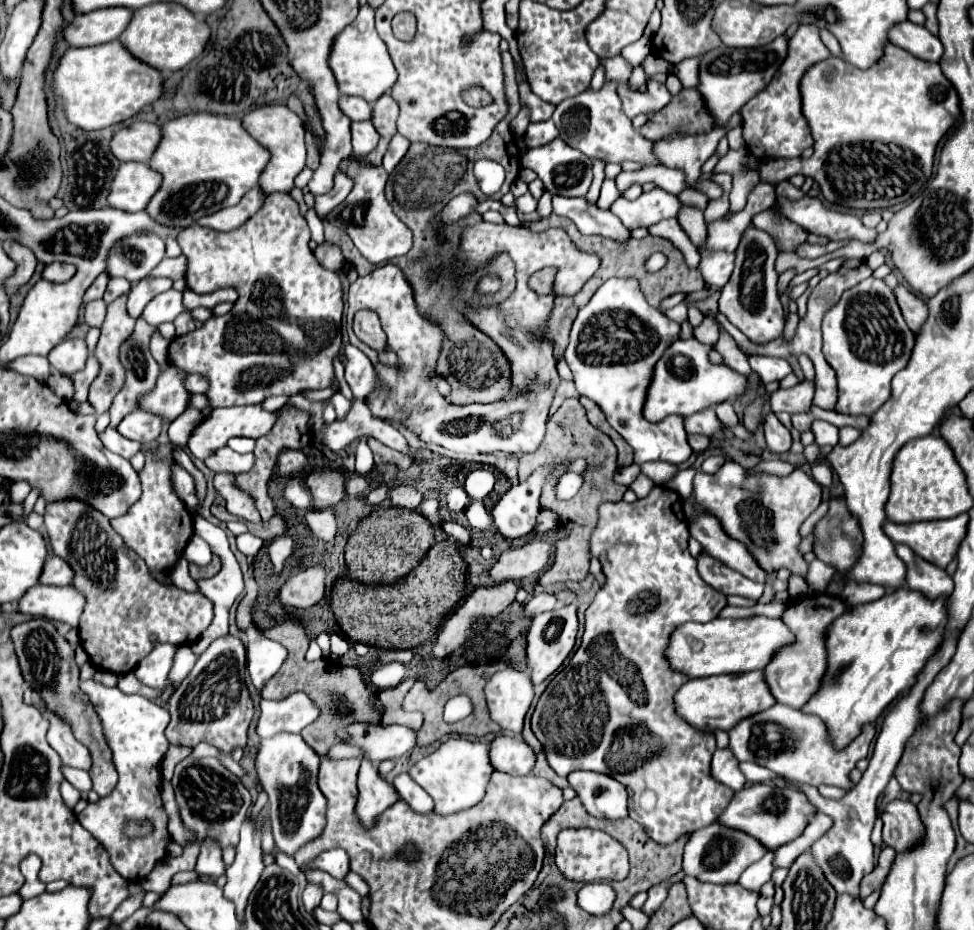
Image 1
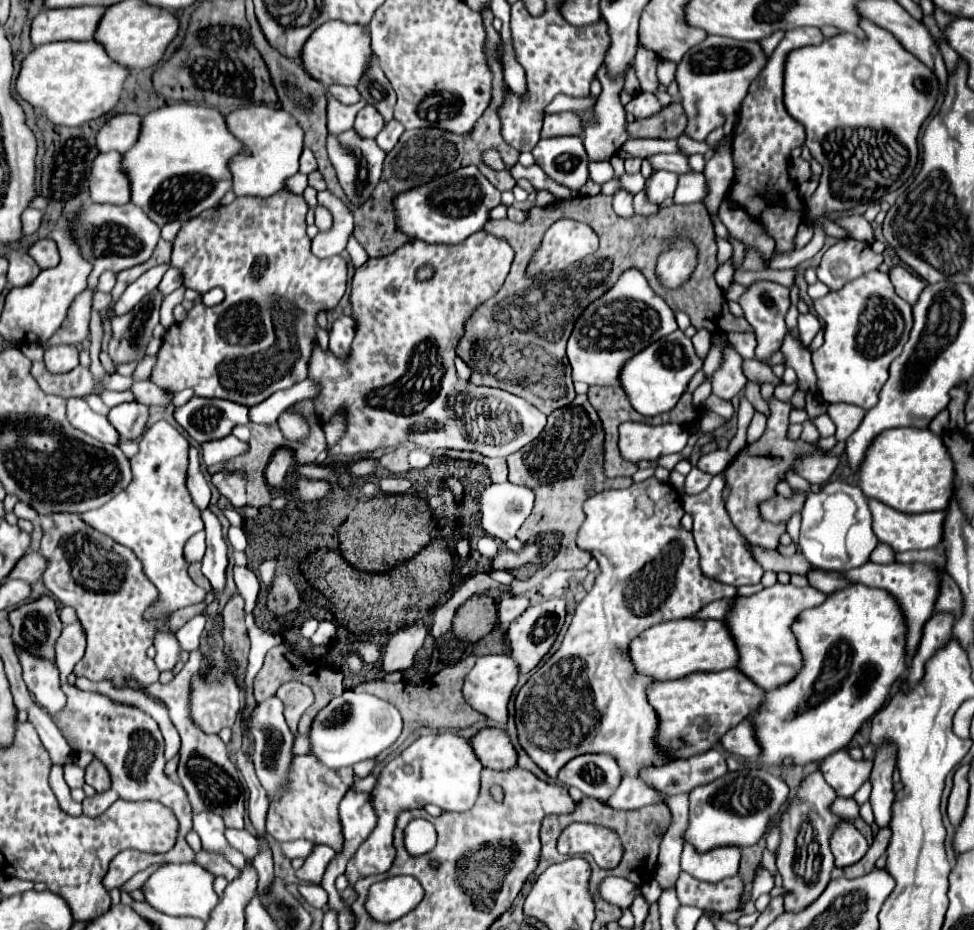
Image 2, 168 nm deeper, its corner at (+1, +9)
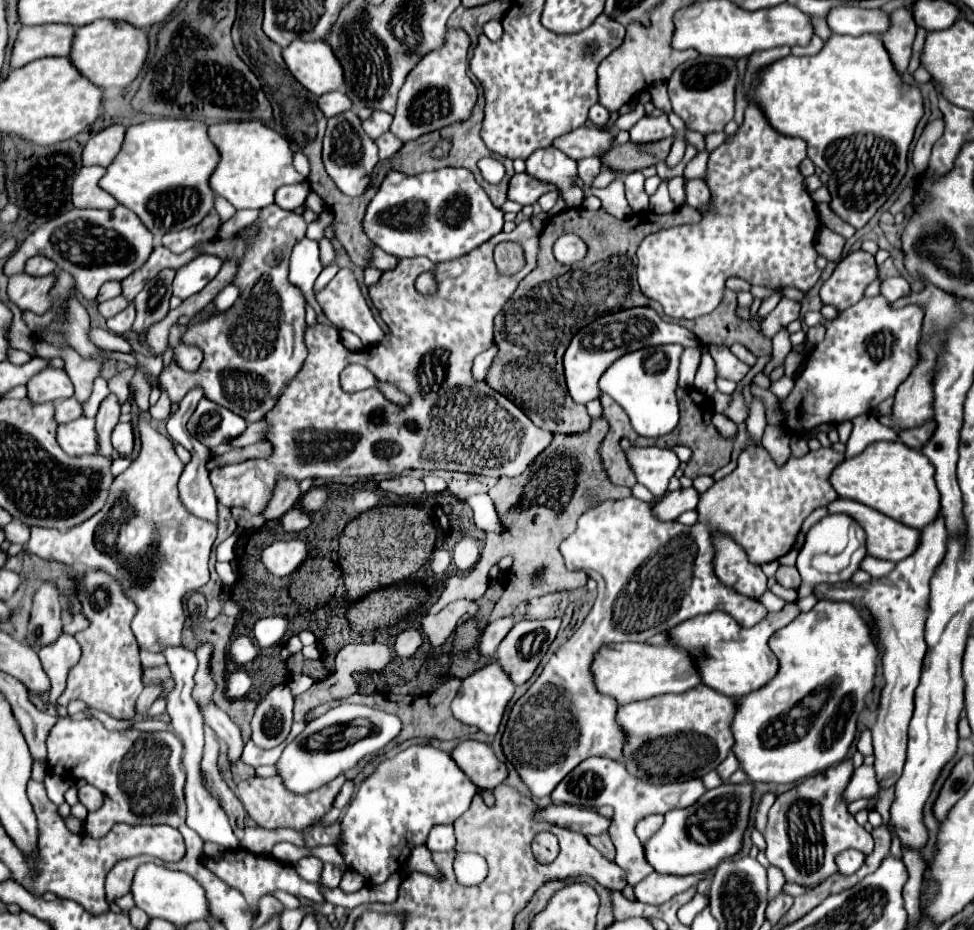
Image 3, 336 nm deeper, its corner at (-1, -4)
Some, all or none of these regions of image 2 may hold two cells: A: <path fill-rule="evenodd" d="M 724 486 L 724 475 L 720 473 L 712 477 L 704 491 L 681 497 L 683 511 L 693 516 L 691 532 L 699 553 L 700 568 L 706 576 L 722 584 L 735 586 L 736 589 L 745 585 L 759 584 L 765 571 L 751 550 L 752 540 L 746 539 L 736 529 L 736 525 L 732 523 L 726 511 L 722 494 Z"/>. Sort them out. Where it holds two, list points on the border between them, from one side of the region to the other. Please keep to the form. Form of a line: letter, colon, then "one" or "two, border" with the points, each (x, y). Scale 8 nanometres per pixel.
A: one

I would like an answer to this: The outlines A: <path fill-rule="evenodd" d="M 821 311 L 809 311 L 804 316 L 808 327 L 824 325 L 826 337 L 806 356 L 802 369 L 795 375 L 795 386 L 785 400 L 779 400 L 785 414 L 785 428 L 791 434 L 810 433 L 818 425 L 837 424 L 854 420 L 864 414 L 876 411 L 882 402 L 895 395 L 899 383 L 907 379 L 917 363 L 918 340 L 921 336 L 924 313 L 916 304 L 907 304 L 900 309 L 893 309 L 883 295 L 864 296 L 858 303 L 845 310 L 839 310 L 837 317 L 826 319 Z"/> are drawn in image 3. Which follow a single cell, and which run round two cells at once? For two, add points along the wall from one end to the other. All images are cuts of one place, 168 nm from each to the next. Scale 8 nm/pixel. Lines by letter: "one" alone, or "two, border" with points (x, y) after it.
A: one

